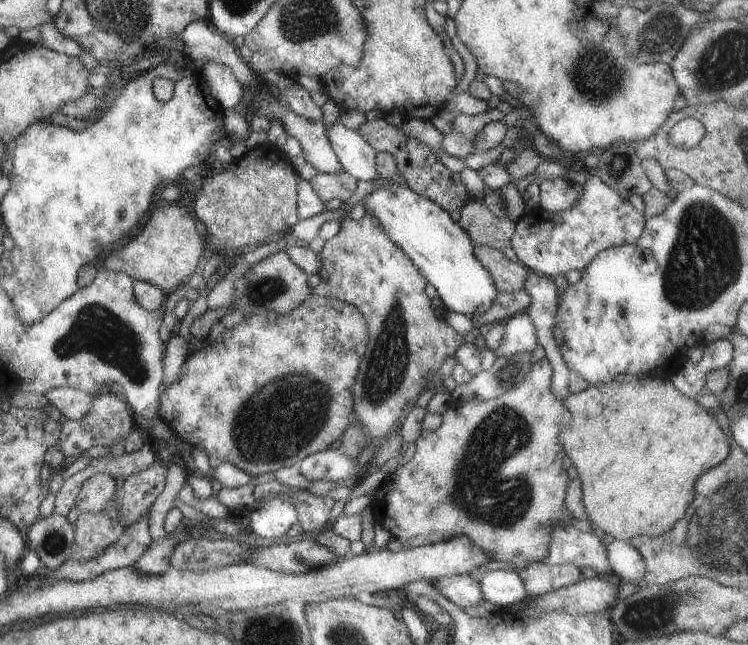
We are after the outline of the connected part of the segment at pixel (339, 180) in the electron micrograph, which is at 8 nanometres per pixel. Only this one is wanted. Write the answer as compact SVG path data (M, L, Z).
M339 170L339 174L317 173L310 180L313 192L321 202L326 203L331 198L338 198L345 201L357 186L357 181L353 176Z

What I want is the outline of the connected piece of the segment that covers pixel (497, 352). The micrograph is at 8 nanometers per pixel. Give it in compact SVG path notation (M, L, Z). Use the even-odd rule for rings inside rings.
M524 312L514 315L503 323L504 332L501 336L501 342L493 350L495 358L531 352L537 346L533 324L529 322L529 318Z

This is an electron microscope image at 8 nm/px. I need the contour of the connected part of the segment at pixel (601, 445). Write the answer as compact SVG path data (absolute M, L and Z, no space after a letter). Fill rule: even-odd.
M635 378L631 382L619 382L611 380L609 382L599 382L597 384L588 384L587 387L577 393L569 393L565 398L561 399L561 404L565 406L565 410L569 412L571 420L567 426L563 426L563 430L557 434L557 440L561 442L563 450L567 452L569 460L573 462L573 468L577 470L579 478L581 478L581 502L583 504L585 516L589 521L602 530L605 534L613 536L614 539L623 539L629 541L635 536L649 536L649 538L657 538L663 532L671 530L671 526L680 520L685 514L685 508L689 506L693 498L693 484L695 478L698 478L711 466L715 466L727 458L729 454L729 446L731 441L721 432L717 418L711 411L702 407L694 398L683 396L668 380L661 378Z

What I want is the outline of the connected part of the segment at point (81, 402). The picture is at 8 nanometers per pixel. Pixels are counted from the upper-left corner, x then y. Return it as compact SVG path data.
M57 387L47 390L44 396L48 404L60 412L62 420L79 420L87 414L93 395L71 387Z

